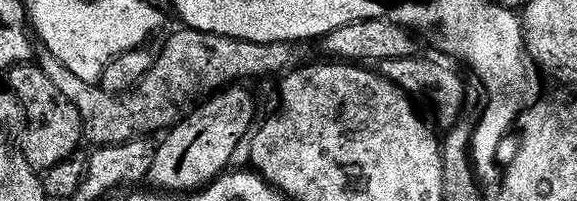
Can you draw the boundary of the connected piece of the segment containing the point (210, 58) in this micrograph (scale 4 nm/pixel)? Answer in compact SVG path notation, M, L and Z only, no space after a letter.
M187 26L181 27L181 29L181 32L174 33L165 42L160 56L158 52L152 63L152 69L144 76L140 84L131 92L120 95L107 92L100 84L82 82L82 78L78 78L78 74L66 70L66 66L62 62L58 62L58 58L54 54L50 54L47 50L41 51L41 56L38 56L40 69L46 74L46 78L50 78L50 82L54 82L54 86L58 86L58 90L62 90L62 94L66 94L66 98L70 98L70 102L74 102L74 106L82 118L82 130L87 143L92 143L92 146L96 148L105 148L115 144L125 144L131 140L155 137L155 132L163 133L165 130L171 130L181 124L201 102L217 95L221 90L235 85L237 82L256 80L259 76L277 75L276 77L279 77L289 70L303 69L303 64L308 60L309 45L304 42L287 40L273 44L259 44L213 32L199 32Z

